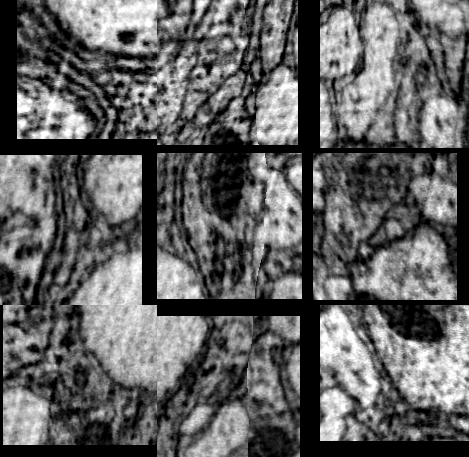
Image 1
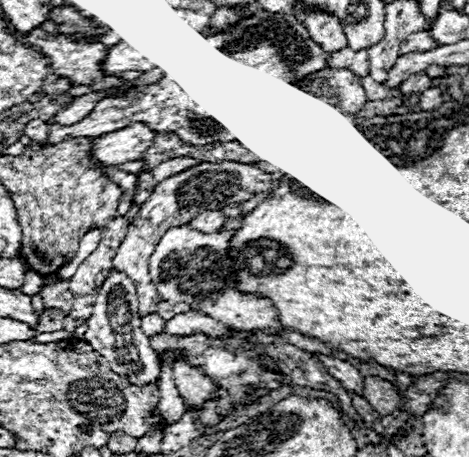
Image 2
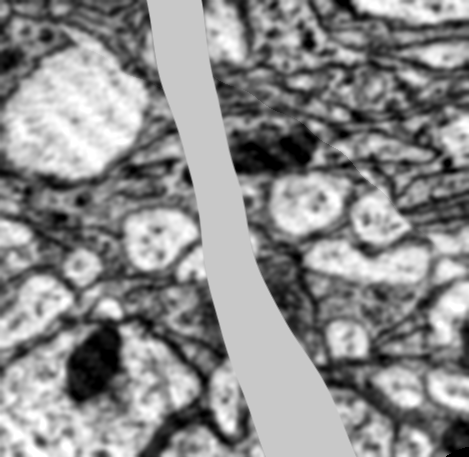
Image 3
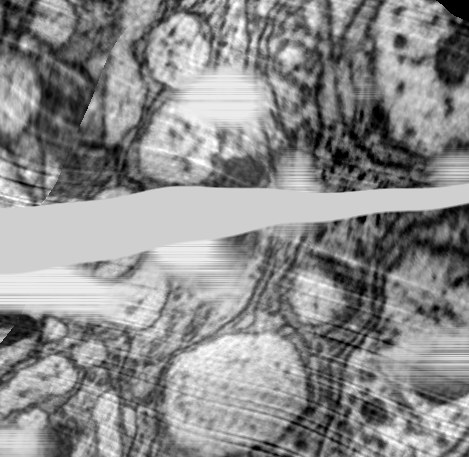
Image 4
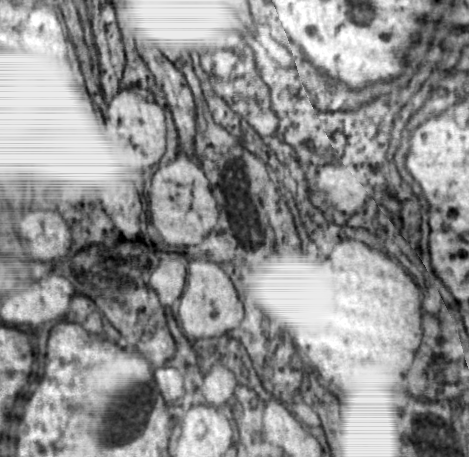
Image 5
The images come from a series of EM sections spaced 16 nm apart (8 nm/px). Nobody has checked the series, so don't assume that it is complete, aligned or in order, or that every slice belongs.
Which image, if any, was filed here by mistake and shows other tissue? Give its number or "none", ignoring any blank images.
2

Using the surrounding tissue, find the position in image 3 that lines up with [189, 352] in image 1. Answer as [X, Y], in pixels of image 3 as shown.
[67, 173]

